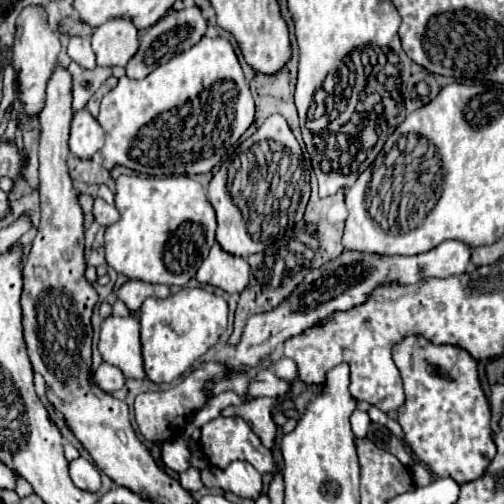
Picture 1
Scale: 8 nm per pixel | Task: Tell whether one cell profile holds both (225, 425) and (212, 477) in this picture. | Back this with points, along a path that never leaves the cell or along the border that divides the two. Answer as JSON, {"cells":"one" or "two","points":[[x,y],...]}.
{"cells":"two","points":[[209,466],[224,469],[236,460],[243,460],[252,464],[262,475]]}

